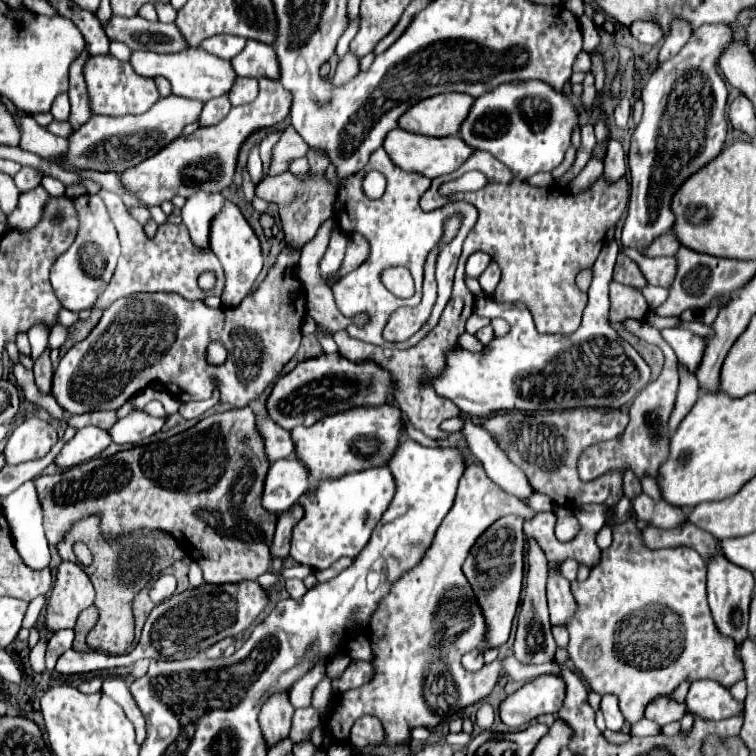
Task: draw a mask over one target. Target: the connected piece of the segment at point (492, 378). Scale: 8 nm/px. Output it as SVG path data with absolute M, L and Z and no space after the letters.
M614 228L606 232L606 244L594 264L594 278L588 290L588 304L582 314L582 324L576 332L564 334L540 334L534 328L532 314L522 302L512 304L498 304L490 298L478 298L474 310L480 316L488 318L504 318L510 324L510 332L502 338L494 338L484 350L470 352L462 346L446 352L446 368L442 374L432 378L422 378L422 386L434 388L438 396L446 396L452 400L462 412L470 414L472 418L488 418L498 410L560 410L560 408L578 408L578 406L592 406L592 408L622 408L628 404L650 380L650 368L642 360L642 356L618 336L618 332L610 326L610 300L608 300L608 284L612 280L612 268L620 246L614 238Z

